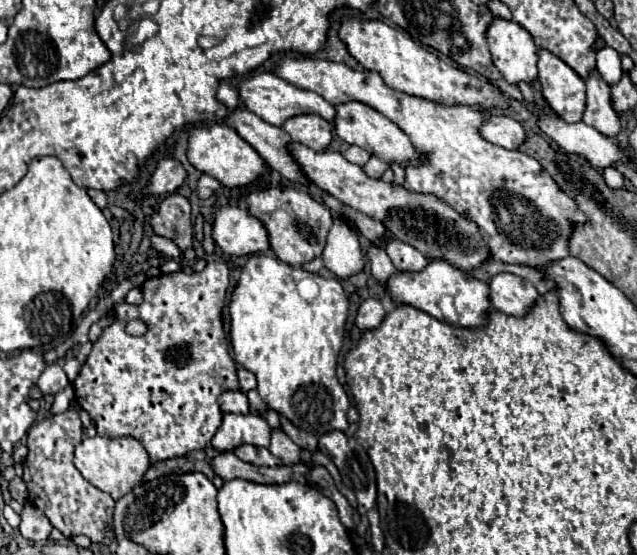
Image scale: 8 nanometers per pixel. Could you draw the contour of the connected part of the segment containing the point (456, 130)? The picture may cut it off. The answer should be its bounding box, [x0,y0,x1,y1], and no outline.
[273,56,587,270]

